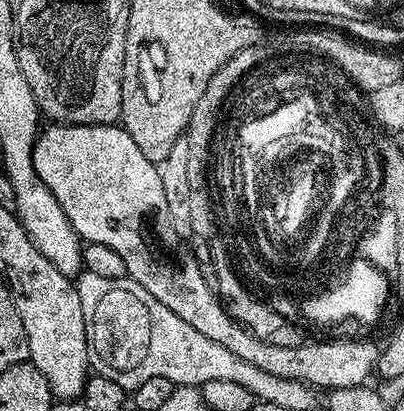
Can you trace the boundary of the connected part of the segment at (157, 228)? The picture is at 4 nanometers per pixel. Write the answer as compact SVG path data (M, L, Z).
M48 123L35 139L31 151L35 173L41 178L43 185L57 198L61 210L65 210L65 218L79 235L80 241L87 244L109 246L117 254L121 254L123 271L130 279L135 280L157 302L169 306L177 318L189 322L193 330L201 330L205 338L213 338L225 350L229 350L237 358L249 362L249 366L257 366L257 370L265 370L265 374L273 374L286 380L302 380L317 390L329 388L357 388L368 383L367 380L376 371L379 363L380 345L371 340L319 340L316 344L304 342L297 346L273 346L269 342L261 342L252 332L237 324L230 312L223 306L212 281L203 277L199 264L182 248L181 238L175 232L175 226L167 217L165 189L161 187L161 174L157 165L149 162L141 150L137 150L137 142L129 138L129 134L121 126L115 124L57 124Z

